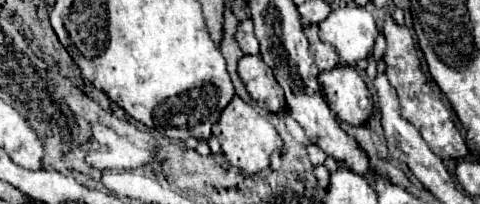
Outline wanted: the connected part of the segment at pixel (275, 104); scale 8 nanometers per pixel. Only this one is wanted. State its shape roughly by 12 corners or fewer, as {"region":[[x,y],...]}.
{"region":[[260,56],[238,62],[250,96],[260,108],[284,108],[282,90]]}

